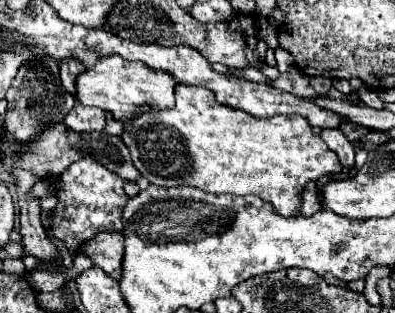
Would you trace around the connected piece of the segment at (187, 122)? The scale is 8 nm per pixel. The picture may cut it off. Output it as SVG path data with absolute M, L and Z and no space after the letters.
M179 83L175 87L175 107L171 109L149 109L131 119L121 135L123 143L131 151L133 165L153 185L191 185L209 193L231 193L231 195L257 195L273 205L273 211L281 217L291 217L301 209L301 193L307 183L341 171L337 155L325 145L325 141L313 131L303 117L269 117L255 119L239 109L227 109L211 101L207 89Z

